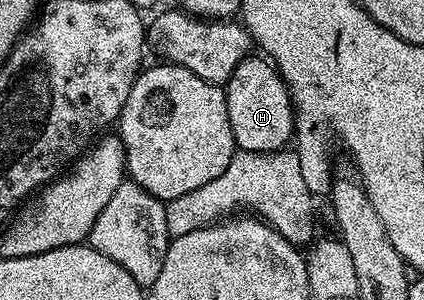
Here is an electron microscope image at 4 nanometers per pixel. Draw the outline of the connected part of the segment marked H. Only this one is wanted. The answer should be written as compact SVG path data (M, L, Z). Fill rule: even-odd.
M258 57L243 58L225 83L229 124L238 149L282 150L292 141L295 132L295 107L278 70L266 57Z

